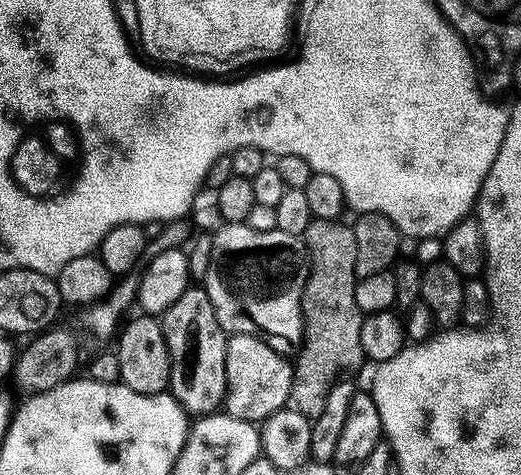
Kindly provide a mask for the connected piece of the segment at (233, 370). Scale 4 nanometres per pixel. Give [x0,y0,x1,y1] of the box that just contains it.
[225,334,294,422]

